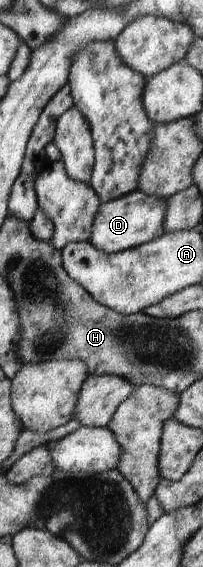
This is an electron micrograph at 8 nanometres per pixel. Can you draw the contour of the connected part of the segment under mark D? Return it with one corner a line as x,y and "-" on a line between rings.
135,190
115,200
101,203
99,213
92,228
92,245
108,253
118,253
158,239
167,231
165,221
169,203
166,198
152,196
144,191

